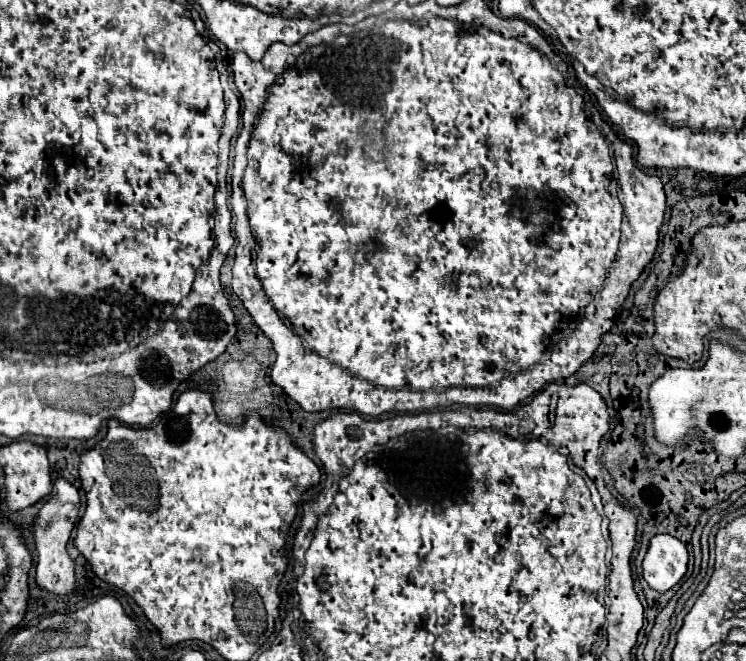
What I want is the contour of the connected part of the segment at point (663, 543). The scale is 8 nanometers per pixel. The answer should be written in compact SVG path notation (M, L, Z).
M658 534L650 540L650 548L642 562L642 576L652 590L666 592L682 580L686 566L686 546L670 534Z

